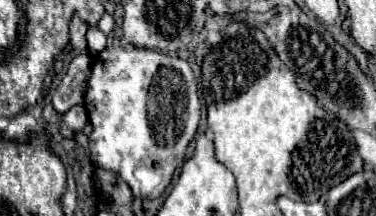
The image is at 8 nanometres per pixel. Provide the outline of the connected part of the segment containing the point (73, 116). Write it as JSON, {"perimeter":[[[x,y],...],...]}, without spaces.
{"perimeter":[[[80,104],[80,106],[74,106],[74,108],[70,108],[66,114],[62,114],[62,118],[60,118],[60,134],[62,134],[62,138],[74,138],[76,136],[76,132],[80,132],[80,130],[84,130],[84,126],[86,126],[86,110],[84,110],[84,106]]]}

